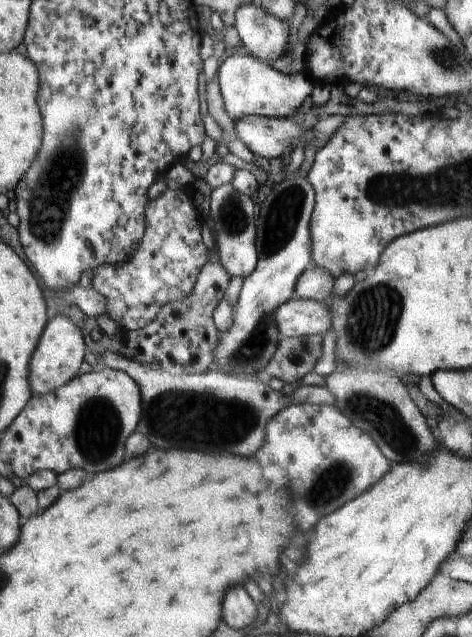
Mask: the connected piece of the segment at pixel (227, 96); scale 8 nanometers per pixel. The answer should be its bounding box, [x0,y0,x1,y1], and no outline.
[217,54,314,121]

